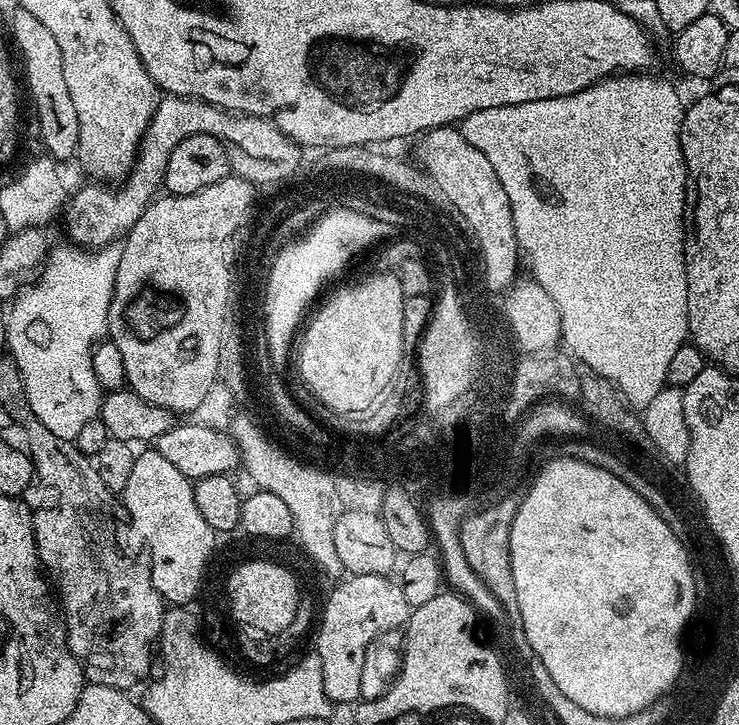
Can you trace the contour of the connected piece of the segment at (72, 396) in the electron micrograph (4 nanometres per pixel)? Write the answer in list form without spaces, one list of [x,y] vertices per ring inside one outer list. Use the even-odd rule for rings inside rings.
[[[113,242],[89,250],[72,244],[60,244],[57,248],[55,245],[49,251],[34,282],[17,292],[11,301],[7,351],[21,371],[26,396],[35,417],[51,433],[74,442],[82,431],[82,426],[100,415],[102,389],[98,378],[94,378],[92,349],[105,339],[108,330],[108,311],[114,294],[114,278],[120,261],[121,245]]]

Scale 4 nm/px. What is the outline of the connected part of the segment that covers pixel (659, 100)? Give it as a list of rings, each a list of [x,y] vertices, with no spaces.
[[[617,74],[607,76],[606,79],[600,80],[597,84],[591,84],[586,90],[582,90],[578,94],[570,94],[569,96],[559,96],[558,98],[550,98],[549,100],[539,100],[538,102],[522,102],[521,104],[511,104],[510,106],[498,106],[490,110],[478,110],[474,114],[470,114],[467,118],[460,121],[458,127],[461,134],[466,138],[466,142],[470,142],[470,146],[475,146],[478,150],[482,150],[482,154],[486,154],[490,166],[494,166],[494,174],[498,174],[498,182],[502,182],[502,190],[506,190],[506,198],[510,198],[510,210],[514,214],[514,234],[516,241],[520,247],[523,259],[526,264],[532,267],[531,275],[536,283],[542,286],[542,290],[546,290],[546,294],[550,294],[550,298],[554,298],[554,306],[560,315],[560,338],[563,347],[581,365],[585,364],[589,373],[606,379],[616,388],[628,408],[633,410],[642,410],[646,406],[650,406],[650,402],[654,399],[654,394],[658,394],[666,387],[666,379],[670,370],[670,362],[674,358],[674,354],[689,339],[688,334],[688,275],[686,274],[686,258],[684,257],[684,199],[686,198],[686,190],[688,189],[688,167],[684,161],[682,154],[682,146],[680,145],[680,131],[682,130],[682,122],[684,121],[685,101],[680,101],[680,96],[676,93],[676,88],[668,80],[663,80],[660,76],[648,76],[652,74]]]

